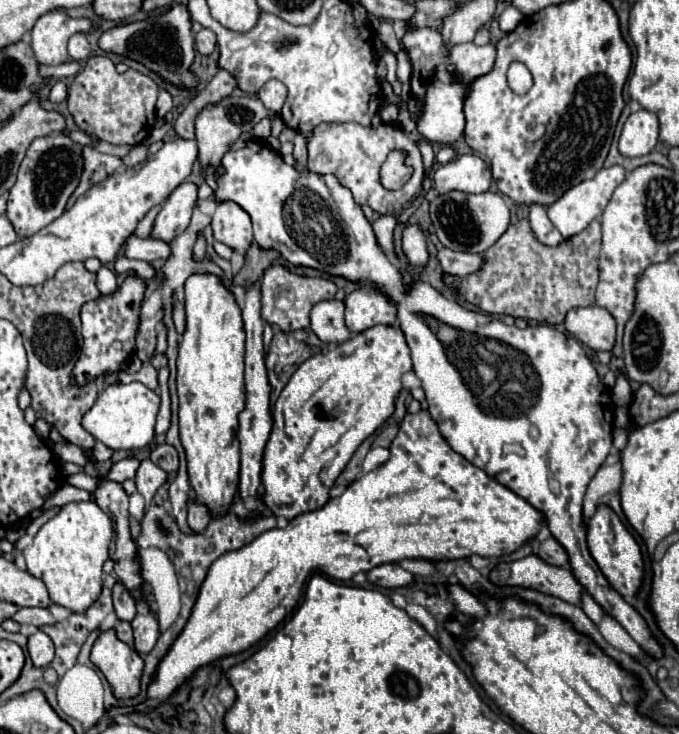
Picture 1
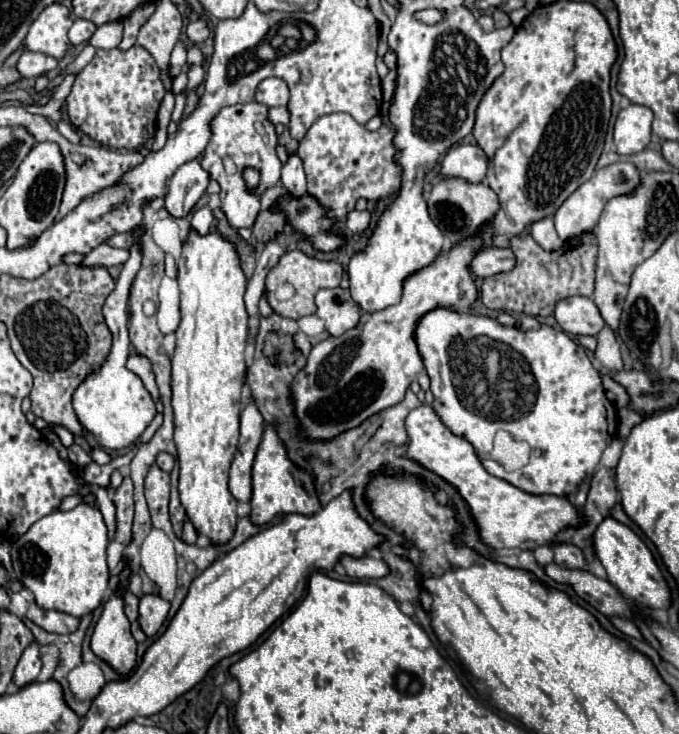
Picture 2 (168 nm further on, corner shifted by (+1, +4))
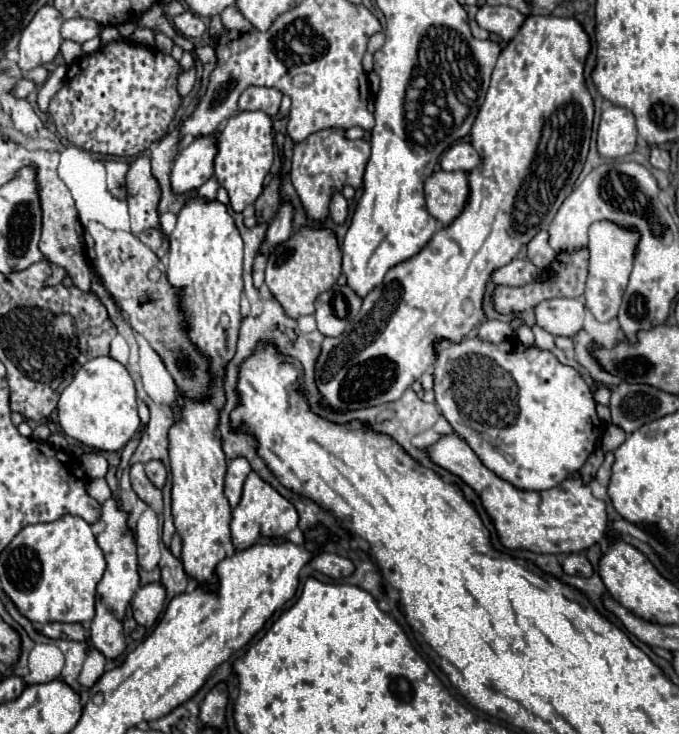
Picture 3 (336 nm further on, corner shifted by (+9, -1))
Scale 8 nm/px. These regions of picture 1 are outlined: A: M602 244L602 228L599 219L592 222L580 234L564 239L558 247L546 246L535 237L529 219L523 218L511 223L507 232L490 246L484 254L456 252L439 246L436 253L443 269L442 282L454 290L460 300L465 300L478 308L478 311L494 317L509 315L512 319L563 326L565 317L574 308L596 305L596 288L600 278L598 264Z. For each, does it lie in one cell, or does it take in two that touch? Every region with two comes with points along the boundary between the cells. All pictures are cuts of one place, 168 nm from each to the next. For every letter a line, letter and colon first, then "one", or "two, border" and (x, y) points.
A: two, border (483, 255), (483, 261), (478, 268), (469, 274), (458, 276), (452, 273), (444, 273)

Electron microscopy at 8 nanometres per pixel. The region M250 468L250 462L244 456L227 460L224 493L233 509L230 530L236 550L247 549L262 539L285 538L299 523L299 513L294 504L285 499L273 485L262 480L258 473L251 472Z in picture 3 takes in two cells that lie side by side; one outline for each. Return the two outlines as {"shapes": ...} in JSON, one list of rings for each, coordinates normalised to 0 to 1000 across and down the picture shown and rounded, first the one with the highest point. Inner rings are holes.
{"shapes":[[[[359,621],[334,627],[330,672],[342,693],[346,693],[353,685],[359,655],[362,655],[365,646],[370,643],[368,638],[368,629]]],[[[371,640],[359,655],[353,685],[342,695],[339,722],[346,748],[364,748],[386,734],[420,733],[423,726],[439,718],[439,713],[440,699],[433,687]]]]}

